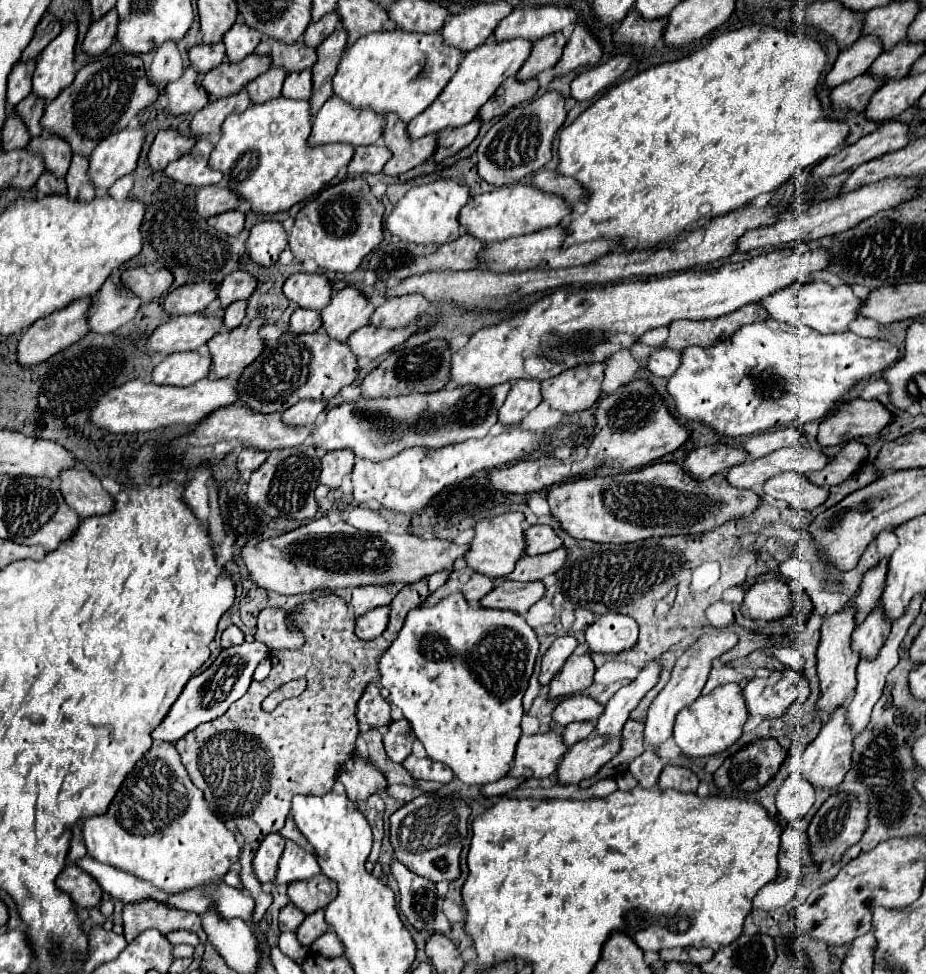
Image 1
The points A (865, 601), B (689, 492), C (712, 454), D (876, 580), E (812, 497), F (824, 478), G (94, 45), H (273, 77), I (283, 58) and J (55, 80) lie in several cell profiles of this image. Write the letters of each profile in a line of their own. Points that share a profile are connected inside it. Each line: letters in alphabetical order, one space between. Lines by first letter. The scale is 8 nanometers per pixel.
A D
B
C
E
F
G
H
I
J

